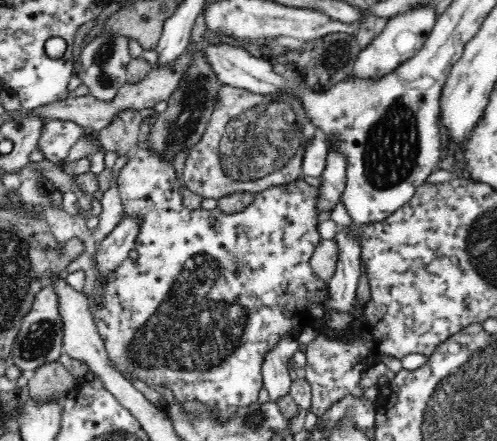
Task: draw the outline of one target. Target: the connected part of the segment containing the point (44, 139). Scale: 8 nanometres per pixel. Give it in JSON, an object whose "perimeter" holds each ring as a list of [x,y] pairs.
{"perimeter":[[[52,119],[43,122],[40,132],[37,149],[44,160],[55,161],[68,156],[70,149],[86,134],[86,129],[71,120]]]}

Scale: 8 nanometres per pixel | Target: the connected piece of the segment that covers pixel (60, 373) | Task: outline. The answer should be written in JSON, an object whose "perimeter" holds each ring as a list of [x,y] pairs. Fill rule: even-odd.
{"perimeter":[[[59,360],[44,362],[28,374],[26,387],[29,389],[29,397],[34,400],[66,397],[67,392],[72,390],[70,386],[73,378]]]}

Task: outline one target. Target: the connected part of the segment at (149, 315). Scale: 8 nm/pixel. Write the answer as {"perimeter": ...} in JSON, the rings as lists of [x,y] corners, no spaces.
{"perimeter":[[[139,148],[136,149],[131,154],[131,160],[124,166],[120,172],[118,172],[118,177],[113,179],[113,183],[116,183],[116,188],[118,194],[120,196],[120,201],[122,201],[122,205],[124,207],[123,218],[139,218],[140,224],[138,224],[138,236],[134,238],[134,250],[136,250],[138,257],[132,258],[128,257],[124,259],[124,262],[120,263],[120,266],[117,266],[116,271],[110,274],[110,278],[108,278],[108,282],[106,282],[105,287],[105,295],[103,296],[103,303],[101,304],[100,308],[97,308],[94,312],[94,323],[96,323],[96,329],[98,329],[98,335],[102,339],[104,343],[104,349],[106,349],[106,353],[108,353],[108,359],[112,361],[112,366],[118,370],[118,372],[122,373],[126,379],[130,382],[134,380],[141,380],[146,385],[150,387],[154,387],[157,389],[158,387],[162,388],[169,388],[172,394],[178,400],[199,400],[200,402],[205,402],[208,406],[215,406],[218,411],[218,417],[222,419],[222,421],[228,421],[235,413],[236,408],[238,406],[250,406],[252,402],[256,402],[258,400],[258,392],[260,392],[260,388],[263,387],[263,380],[262,380],[262,373],[261,373],[261,366],[262,360],[264,360],[264,354],[268,352],[268,350],[274,348],[274,344],[280,340],[280,337],[284,336],[284,334],[292,334],[298,337],[300,332],[304,330],[304,328],[308,328],[308,326],[314,326],[317,329],[324,329],[324,314],[326,314],[328,310],[327,300],[328,300],[328,286],[325,284],[320,278],[316,277],[316,274],[312,271],[310,263],[310,257],[312,256],[312,252],[314,252],[316,246],[318,246],[319,242],[321,241],[320,233],[318,233],[318,229],[316,228],[316,222],[319,218],[317,216],[316,211],[316,202],[317,202],[317,194],[318,194],[318,187],[310,186],[310,184],[306,184],[302,178],[296,180],[292,183],[287,183],[284,185],[279,186],[272,186],[267,188],[266,190],[262,190],[262,192],[256,193],[253,196],[252,203],[244,210],[244,212],[238,212],[238,214],[230,214],[227,216],[223,214],[218,209],[213,210],[188,210],[183,206],[182,198],[180,194],[180,188],[184,187],[181,182],[176,180],[176,176],[174,175],[174,168],[173,164],[171,164],[165,158],[160,157],[160,154],[151,154],[148,150],[140,150]]]}

